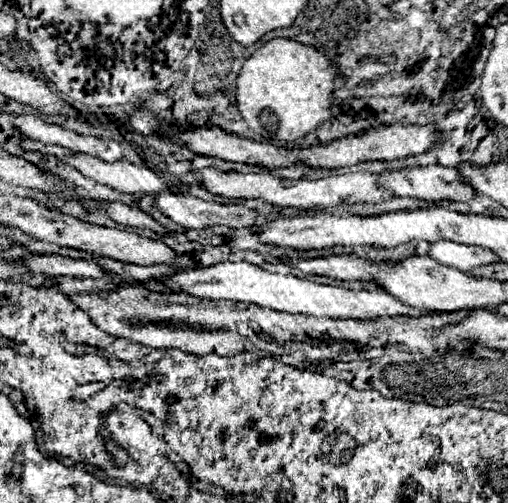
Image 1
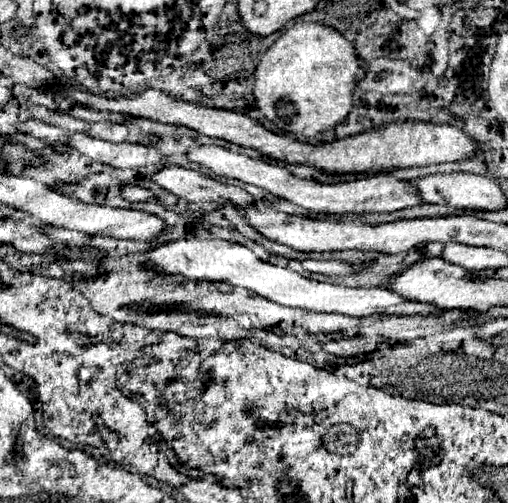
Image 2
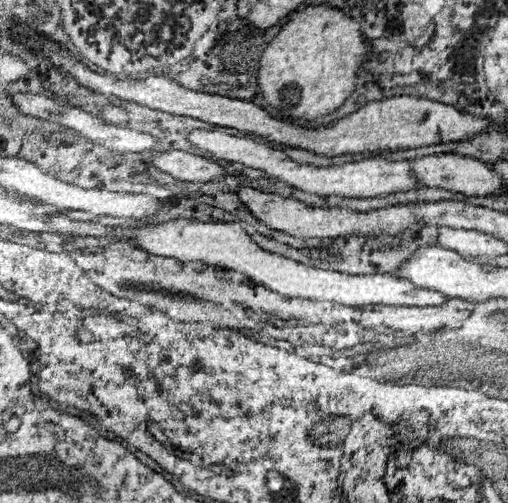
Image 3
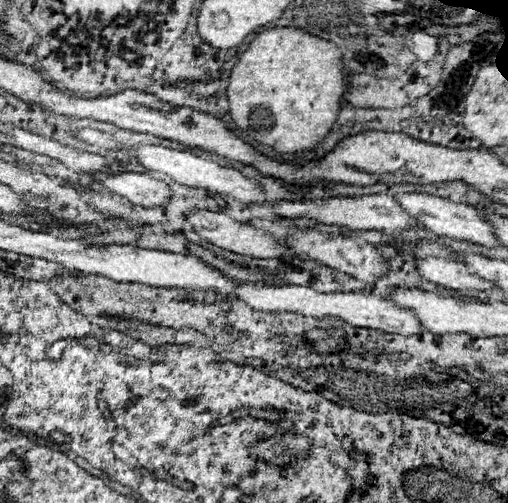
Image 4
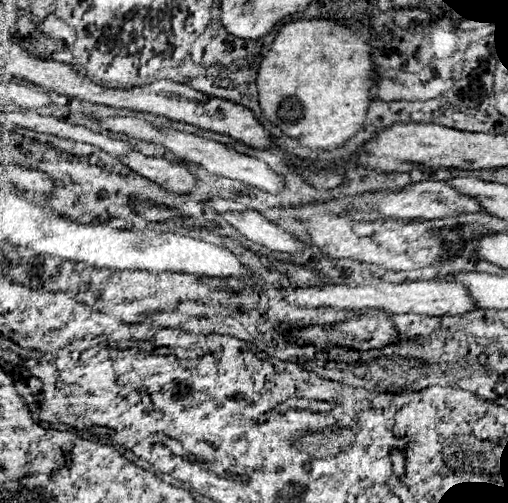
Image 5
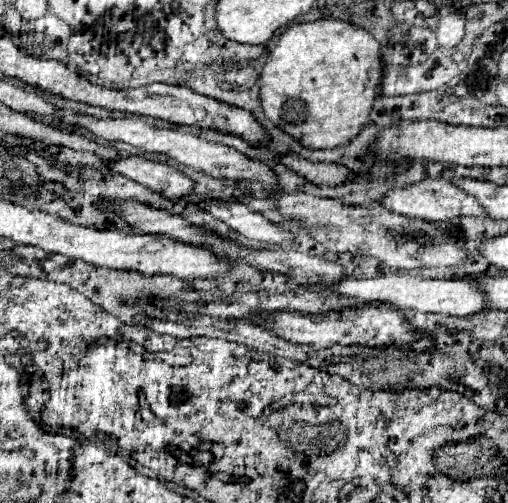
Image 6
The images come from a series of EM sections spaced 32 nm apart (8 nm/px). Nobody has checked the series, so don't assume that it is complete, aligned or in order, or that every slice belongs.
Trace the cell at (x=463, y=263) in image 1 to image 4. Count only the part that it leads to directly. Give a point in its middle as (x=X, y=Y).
(x=450, y=275)

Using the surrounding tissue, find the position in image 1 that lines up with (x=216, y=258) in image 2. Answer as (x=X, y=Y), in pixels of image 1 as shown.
(x=219, y=277)

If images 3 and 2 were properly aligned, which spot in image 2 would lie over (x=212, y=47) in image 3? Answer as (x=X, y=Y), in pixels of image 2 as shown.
(x=209, y=53)

